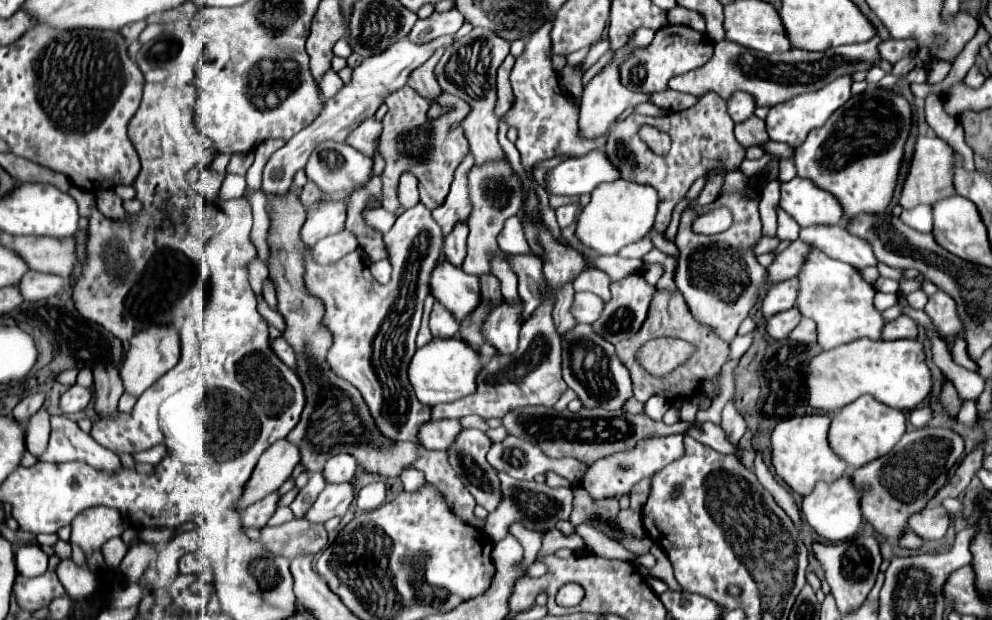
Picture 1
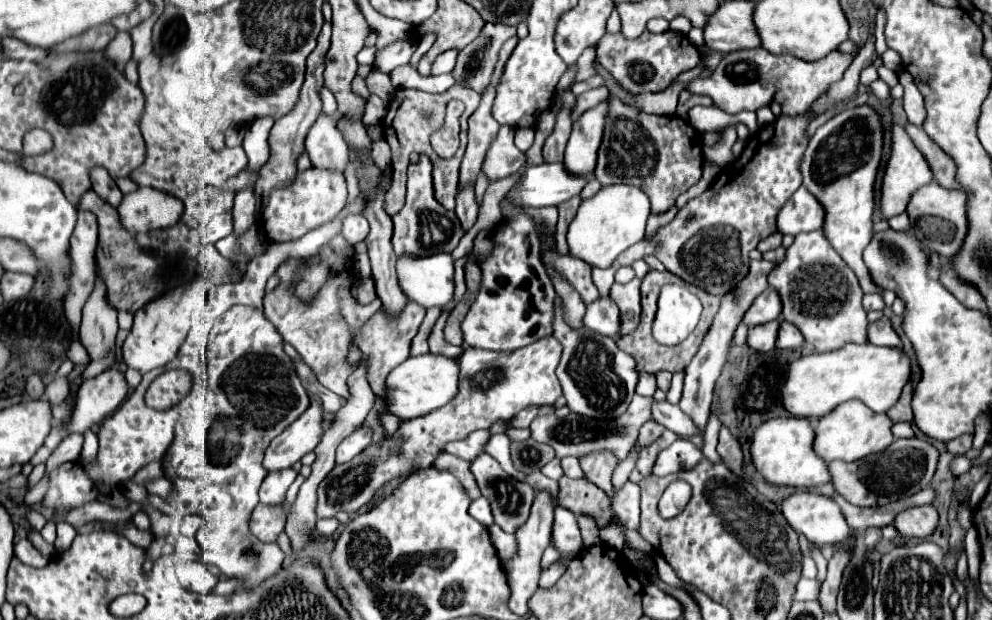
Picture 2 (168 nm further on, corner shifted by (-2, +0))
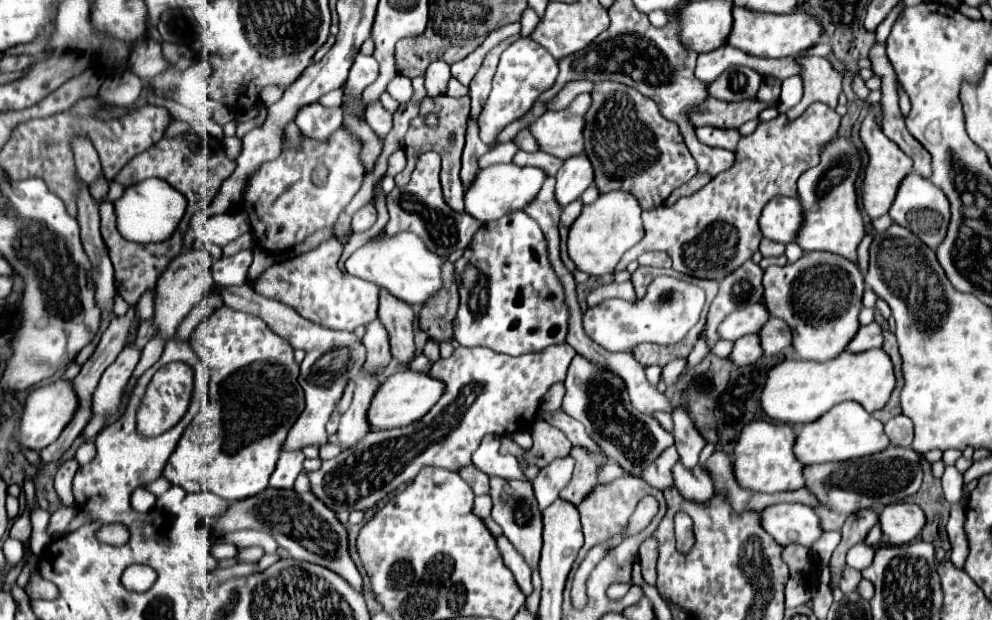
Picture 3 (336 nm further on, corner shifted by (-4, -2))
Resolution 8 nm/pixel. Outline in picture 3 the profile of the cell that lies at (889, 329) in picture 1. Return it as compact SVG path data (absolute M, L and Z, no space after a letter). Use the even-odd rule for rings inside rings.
M874 321L874 323L866 325L866 327L860 327L858 337L854 337L854 339L850 341L848 351L854 351L854 353L858 353L858 351L868 351L868 349L874 349L874 347L882 347L882 343L884 343L884 331L882 331L882 327Z

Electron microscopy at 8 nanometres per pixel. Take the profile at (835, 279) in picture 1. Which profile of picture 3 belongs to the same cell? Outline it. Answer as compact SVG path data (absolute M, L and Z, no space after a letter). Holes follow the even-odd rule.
M810 251L804 253L796 263L788 263L784 267L768 267L764 273L764 301L770 311L770 315L780 317L786 321L792 329L792 345L796 353L802 359L808 361L830 361L838 357L854 339L854 335L860 329L860 309L862 309L862 295L864 295L864 277L860 269L850 263L848 259L842 259L840 255L828 253L828 251Z

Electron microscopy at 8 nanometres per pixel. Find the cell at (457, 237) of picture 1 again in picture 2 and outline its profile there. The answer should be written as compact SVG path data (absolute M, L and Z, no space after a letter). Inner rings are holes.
M464 185L456 195L456 215L462 227L468 231L478 217L478 201L474 197L474 185Z

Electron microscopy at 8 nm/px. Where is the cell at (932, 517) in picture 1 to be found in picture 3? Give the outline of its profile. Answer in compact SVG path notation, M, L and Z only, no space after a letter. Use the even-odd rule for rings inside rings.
M916 503L886 505L880 513L880 527L892 545L906 545L926 525L926 515Z

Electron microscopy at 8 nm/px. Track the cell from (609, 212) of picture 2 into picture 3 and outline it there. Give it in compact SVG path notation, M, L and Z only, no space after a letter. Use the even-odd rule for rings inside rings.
M610 191L600 195L594 203L584 205L580 217L568 233L568 255L576 267L588 275L612 273L622 255L632 249L644 235L642 207L638 199L628 191Z

